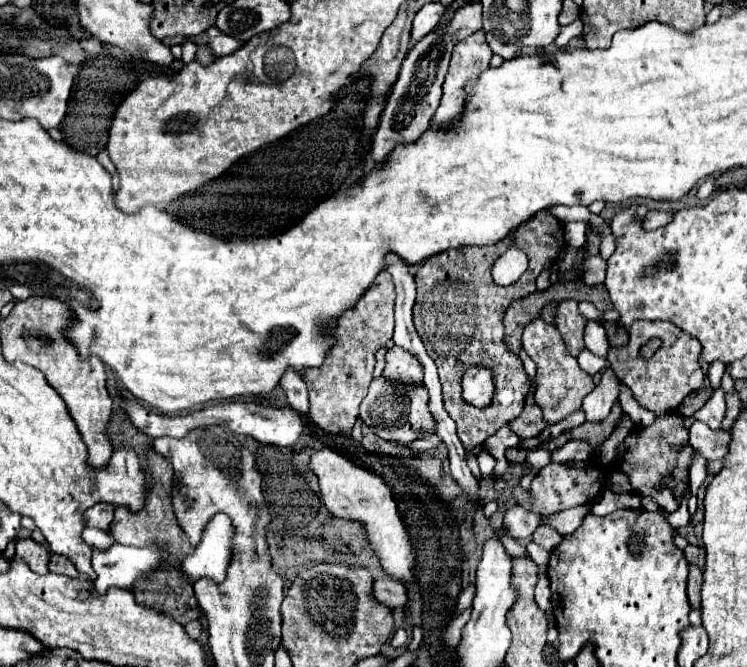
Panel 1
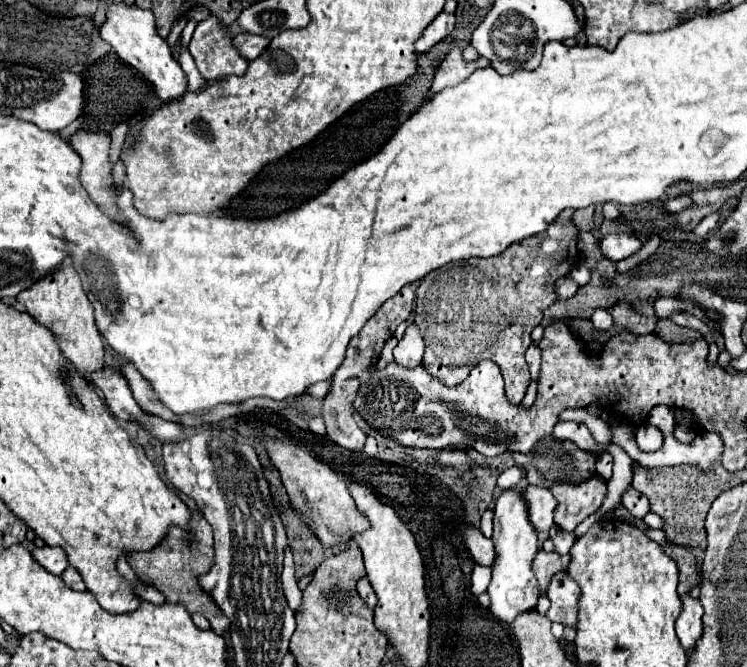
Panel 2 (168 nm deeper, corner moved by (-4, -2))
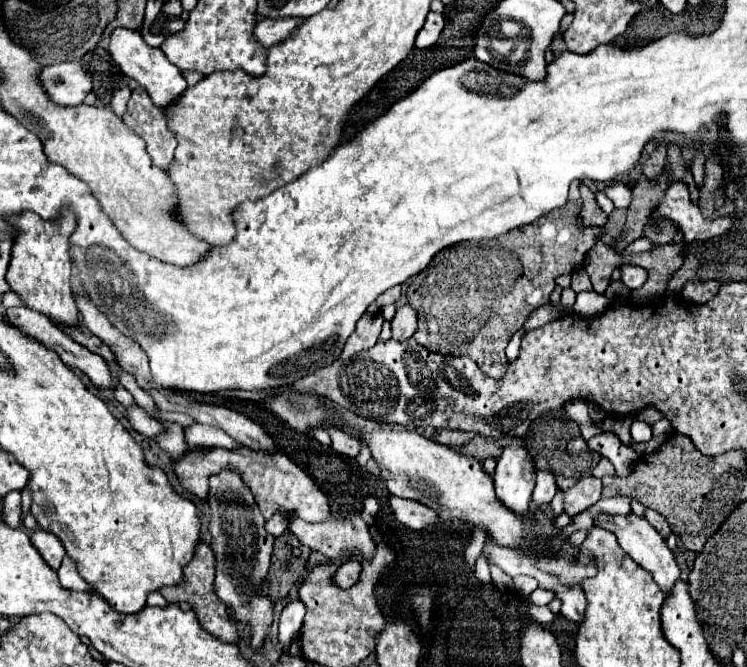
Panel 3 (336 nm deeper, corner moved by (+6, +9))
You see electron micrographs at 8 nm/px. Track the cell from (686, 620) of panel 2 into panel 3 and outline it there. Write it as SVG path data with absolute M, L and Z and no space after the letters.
M599 514L595 518L595 524L601 528L607 528L609 532L613 532L621 544L621 548L625 548L625 552L637 562L641 564L645 570L649 570L657 582L657 586L669 594L673 590L673 584L677 584L677 580L681 580L681 570L673 558L673 552L667 548L663 536L643 518L629 514L629 516L611 516L611 514Z

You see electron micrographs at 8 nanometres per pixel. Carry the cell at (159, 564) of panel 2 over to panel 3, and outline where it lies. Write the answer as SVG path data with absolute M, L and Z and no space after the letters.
M199 542L197 548L195 548L195 554L193 554L193 560L183 568L183 580L181 580L181 584L159 588L159 594L169 604L171 602L173 604L177 604L177 602L189 602L193 606L193 612L201 620L201 626L207 632L211 632L215 638L219 638L223 642L235 642L237 640L237 630L235 630L233 620L231 620L231 616L227 612L227 606L223 602L219 602L219 598L213 592L213 578L215 578L215 558L213 558L213 552L211 552L209 544Z

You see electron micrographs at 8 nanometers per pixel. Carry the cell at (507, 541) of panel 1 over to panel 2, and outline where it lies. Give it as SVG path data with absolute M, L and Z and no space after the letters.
M543 549L537 553L535 563L533 563L533 571L537 575L539 581L539 595L543 595L543 591L547 591L547 585L551 581L551 577L559 571L565 571L569 565L571 555L559 555L559 553L545 553Z

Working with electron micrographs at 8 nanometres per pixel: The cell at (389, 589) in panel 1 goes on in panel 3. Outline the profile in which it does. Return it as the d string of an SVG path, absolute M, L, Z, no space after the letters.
M347 560L335 572L335 584L343 586L343 588L349 588L359 580L359 576L361 576L361 564L357 560Z

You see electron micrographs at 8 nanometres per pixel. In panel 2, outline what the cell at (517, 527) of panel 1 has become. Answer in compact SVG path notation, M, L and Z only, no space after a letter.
M529 485L525 489L525 501L529 507L529 519L537 531L547 531L553 527L553 511L557 507L557 499L545 487Z

